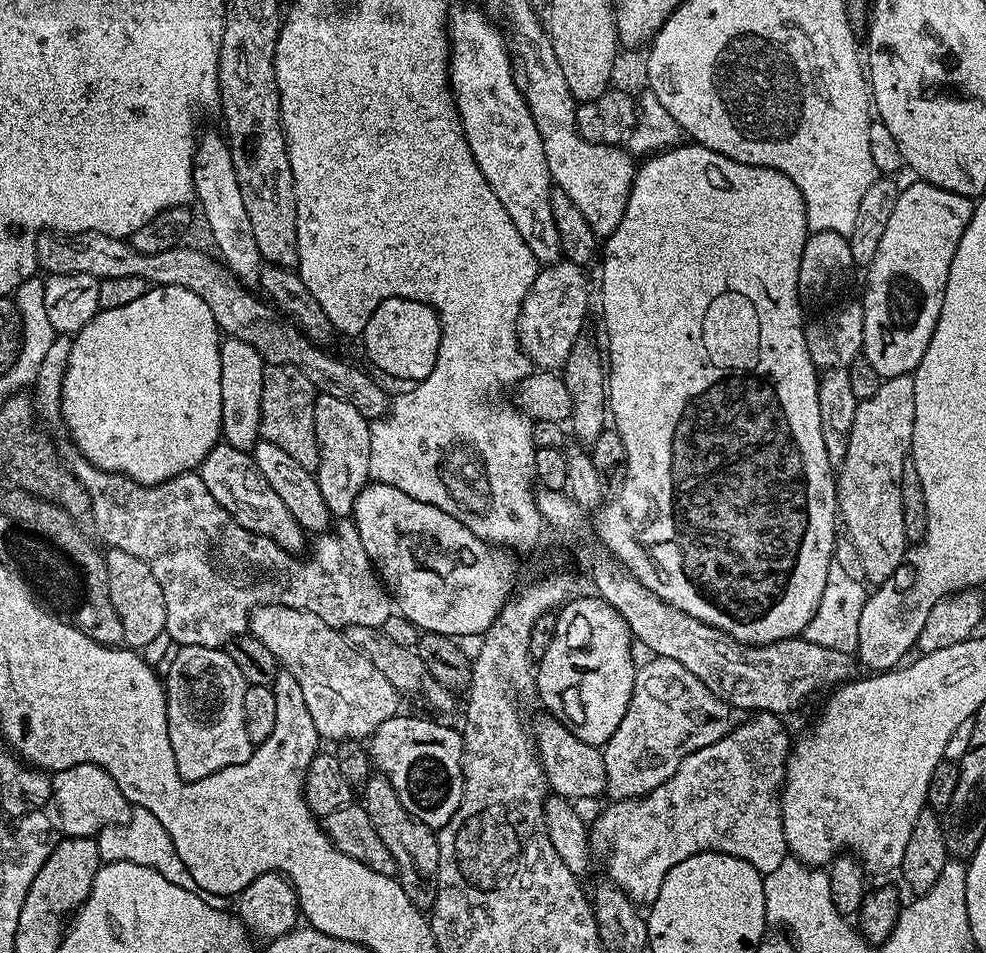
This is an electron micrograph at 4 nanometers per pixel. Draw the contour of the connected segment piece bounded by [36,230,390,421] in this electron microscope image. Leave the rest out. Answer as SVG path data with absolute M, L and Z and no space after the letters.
M45 230L36 238L36 262L48 274L77 272L90 274L99 281L133 276L148 281L152 286L182 286L186 290L194 290L194 294L210 306L221 333L228 338L250 342L250 346L262 354L265 365L289 364L302 370L317 393L347 402L349 406L354 406L354 410L367 416L369 421L378 419L387 409L389 393L384 393L375 375L367 376L362 369L323 352L319 343L309 340L294 323L277 315L263 299L255 300L215 259L207 260L196 249L182 247L175 246L158 254L142 254L132 248L127 239L119 236L107 236L101 232L61 234Z

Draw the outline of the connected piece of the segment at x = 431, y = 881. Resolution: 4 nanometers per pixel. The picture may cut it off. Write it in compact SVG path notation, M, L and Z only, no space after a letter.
M373 774L362 789L362 803L366 814L370 814L370 822L374 822L374 830L378 830L378 838L386 842L386 850L396 863L396 879L400 881L402 890L406 890L406 898L417 904L421 910L431 909L436 896L436 875L439 868L439 842L437 833L428 828L406 806L402 806L402 798L398 798L398 790L387 776Z

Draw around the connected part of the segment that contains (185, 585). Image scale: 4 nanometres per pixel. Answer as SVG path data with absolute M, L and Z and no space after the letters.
M61 439L58 451L78 482L86 486L92 503L90 519L96 523L96 532L105 540L105 545L126 550L126 554L134 554L134 558L142 558L142 562L154 570L154 578L158 578L158 586L162 586L166 598L164 630L167 639L177 640L177 645L224 648L248 632L248 619L253 610L263 604L302 608L305 612L318 614L318 618L330 627L341 630L355 624L383 629L386 618L394 615L394 601L376 575L366 554L366 546L362 546L362 538L358 538L358 530L351 519L337 519L334 530L319 533L313 539L316 541L310 544L312 556L293 555L270 538L255 536L243 528L225 508L214 502L214 494L206 490L206 482L202 482L195 471L183 472L161 484L140 484L123 472L107 472L94 466L71 439Z

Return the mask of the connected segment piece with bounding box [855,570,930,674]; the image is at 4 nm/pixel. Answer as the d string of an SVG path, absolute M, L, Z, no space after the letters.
M894 570L886 582L882 582L869 595L866 606L862 606L862 619L858 622L858 646L855 655L859 663L864 664L869 673L889 671L905 659L908 651L916 648L916 637L920 635L920 627L930 615L930 609L920 604L920 612L900 612L900 596L892 596L892 588L900 592L900 588L908 588L908 572L900 576L900 571Z

